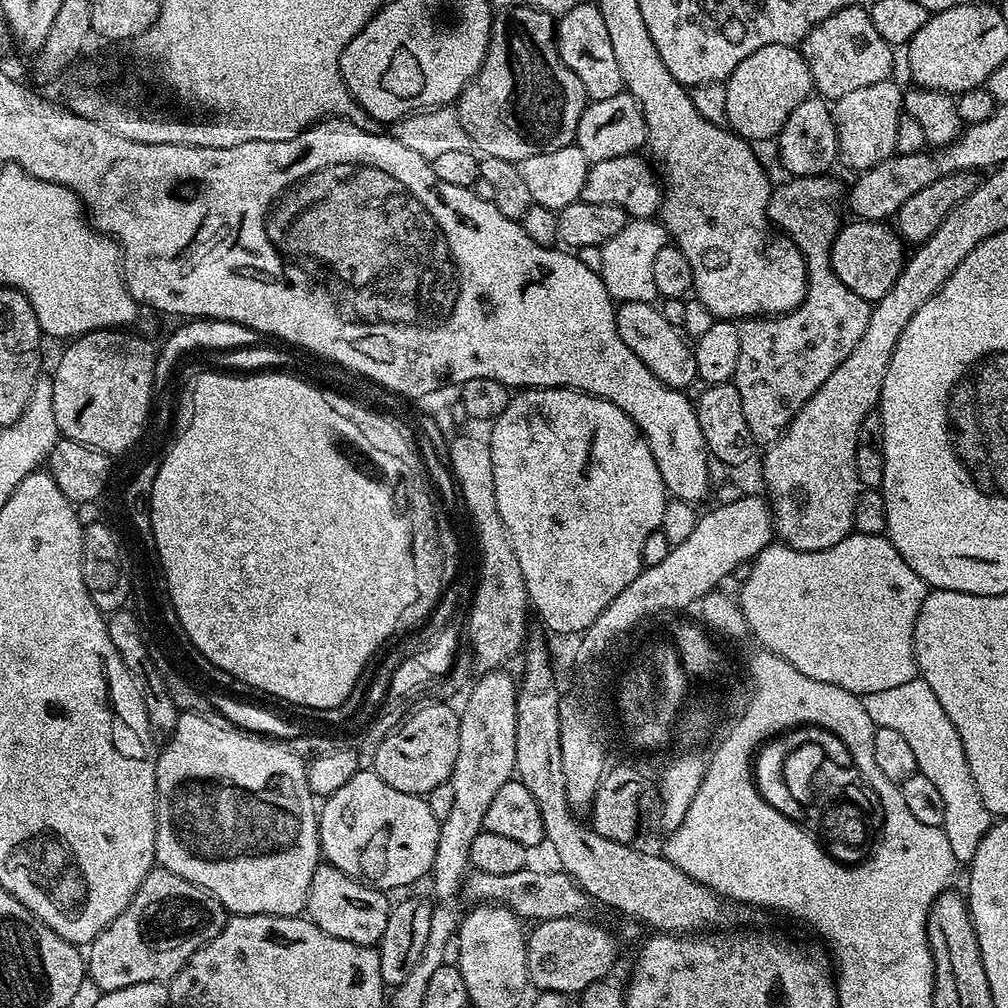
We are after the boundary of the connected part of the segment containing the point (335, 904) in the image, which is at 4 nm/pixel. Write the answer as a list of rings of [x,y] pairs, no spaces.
[[[321,862],[314,870],[314,878],[310,878],[306,916],[318,926],[318,930],[326,930],[326,934],[334,938],[376,946],[386,930],[390,911],[390,900],[384,896],[387,895],[381,889],[347,876],[330,863]]]

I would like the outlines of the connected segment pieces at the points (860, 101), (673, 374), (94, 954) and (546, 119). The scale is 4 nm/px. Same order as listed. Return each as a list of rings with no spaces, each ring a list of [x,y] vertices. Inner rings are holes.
[[[889,78],[874,82],[874,86],[861,86],[835,101],[836,141],[841,165],[844,163],[846,167],[856,168],[855,171],[861,173],[897,155],[896,139],[904,107],[904,92],[894,81]]]
[[[626,301],[616,309],[616,333],[644,365],[666,386],[688,390],[692,380],[697,379],[696,363],[692,353],[693,345],[680,337],[681,329],[677,325],[666,322],[663,311],[655,303]]]
[[[153,867],[130,906],[101,930],[87,949],[87,979],[94,981],[101,993],[138,986],[138,982],[171,981],[199,948],[224,929],[228,918],[218,898],[170,870]]]
[[[506,8],[497,11],[492,22],[492,41],[488,47],[488,57],[485,58],[484,65],[480,67],[475,78],[464,87],[464,92],[460,95],[460,99],[455,105],[456,112],[459,114],[462,122],[462,130],[466,130],[466,134],[472,140],[473,145],[484,156],[493,156],[494,158],[502,158],[513,162],[525,160],[534,154],[553,152],[559,148],[565,148],[568,144],[575,141],[578,122],[582,118],[585,107],[586,97],[582,82],[578,82],[578,74],[574,74],[574,70],[570,70],[561,62],[560,55],[556,49],[556,24],[553,16],[548,12],[540,12],[537,8]]]

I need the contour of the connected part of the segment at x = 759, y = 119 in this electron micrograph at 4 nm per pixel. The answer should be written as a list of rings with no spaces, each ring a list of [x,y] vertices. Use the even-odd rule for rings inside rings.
[[[790,44],[762,46],[762,50],[754,50],[750,58],[742,58],[729,74],[724,89],[727,127],[749,142],[779,137],[786,118],[790,118],[790,110],[814,92],[810,66],[806,66],[799,47]]]

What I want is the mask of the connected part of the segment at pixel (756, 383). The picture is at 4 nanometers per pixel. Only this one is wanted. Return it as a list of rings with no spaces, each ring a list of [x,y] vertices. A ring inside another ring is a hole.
[[[825,174],[785,179],[785,184],[777,183],[773,187],[768,199],[769,221],[775,227],[777,224],[780,227],[777,229],[793,240],[804,255],[804,265],[808,267],[808,289],[804,301],[793,312],[748,318],[740,324],[740,353],[732,380],[738,390],[738,398],[742,398],[742,414],[746,414],[746,426],[750,426],[752,439],[760,446],[774,443],[783,434],[788,423],[822,386],[822,382],[826,382],[826,378],[830,378],[830,374],[834,374],[834,370],[838,370],[838,366],[850,358],[850,350],[858,346],[862,334],[866,334],[866,322],[870,322],[873,305],[858,298],[854,290],[846,290],[846,286],[842,286],[842,278],[838,278],[832,269],[832,243],[842,227],[842,219],[835,208],[839,200],[841,203],[842,188],[840,192],[840,184],[834,177]]]

